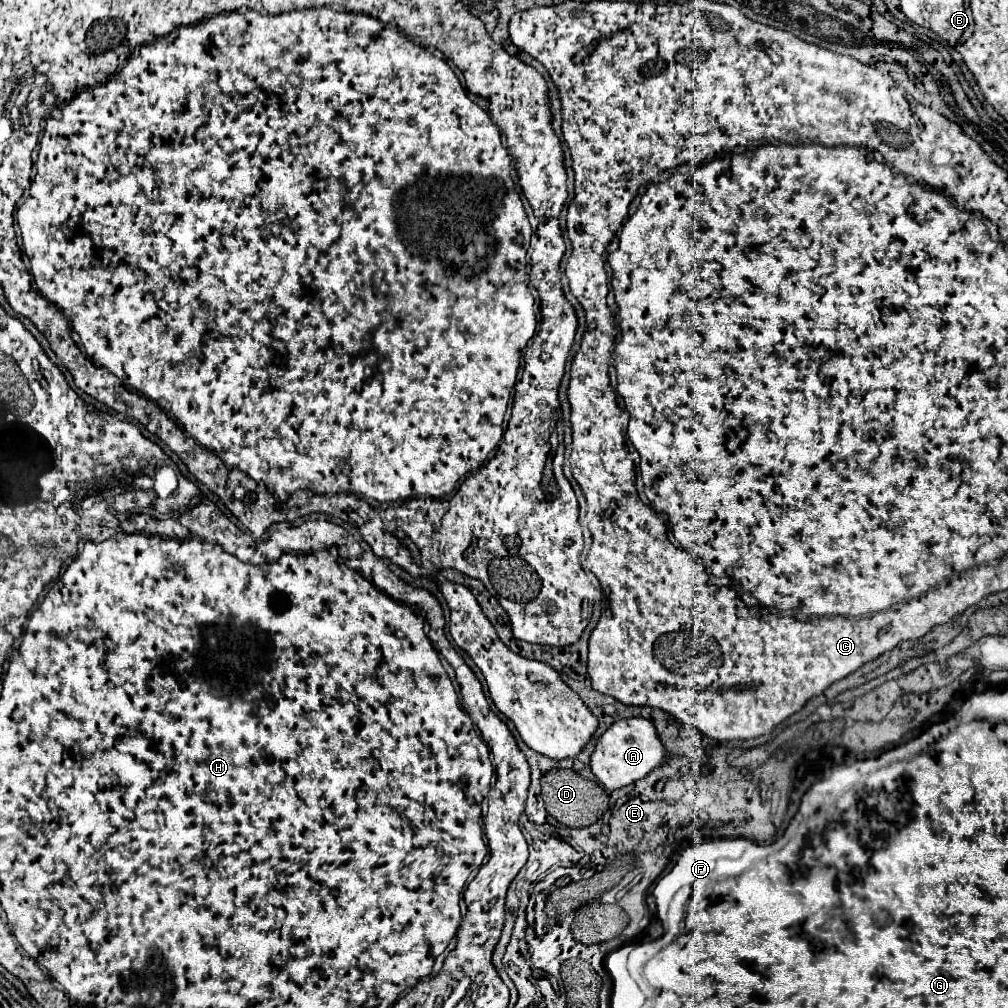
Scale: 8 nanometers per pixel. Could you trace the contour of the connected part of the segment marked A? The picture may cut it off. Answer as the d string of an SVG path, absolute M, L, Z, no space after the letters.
M633 717L633 719L621 719L615 721L599 739L595 745L595 751L591 755L591 771L595 773L597 781L613 791L621 789L629 783L635 783L643 779L651 769L655 769L665 757L665 749L657 737L657 731L651 721Z

